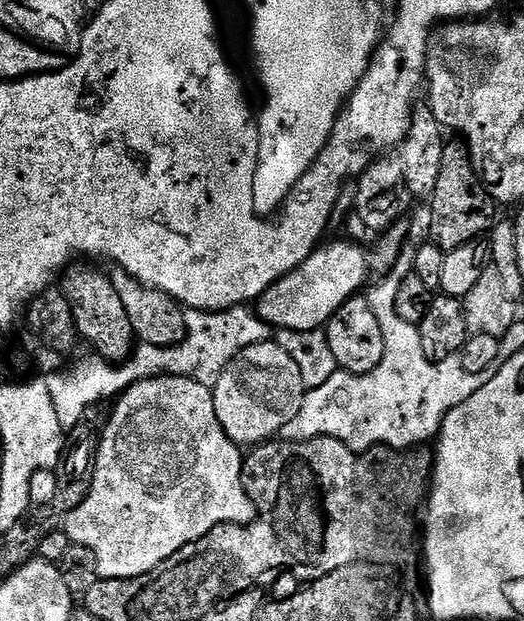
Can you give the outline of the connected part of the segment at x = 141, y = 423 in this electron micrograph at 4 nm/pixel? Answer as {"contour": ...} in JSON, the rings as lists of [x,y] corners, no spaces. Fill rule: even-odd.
{"contour":[[[163,374],[160,378],[145,379],[126,388],[112,406],[111,413],[101,431],[101,443],[97,445],[97,456],[92,469],[93,483],[87,492],[87,500],[83,500],[83,504],[79,504],[74,511],[71,511],[63,523],[65,534],[72,545],[91,548],[91,552],[95,552],[95,560],[99,564],[101,577],[138,578],[151,572],[159,564],[163,564],[163,560],[175,556],[187,544],[207,536],[207,532],[211,532],[216,526],[248,526],[250,522],[257,519],[255,504],[247,496],[245,486],[241,482],[242,447],[231,441],[227,432],[223,432],[223,424],[219,424],[219,416],[215,414],[212,389],[193,379]]]}

